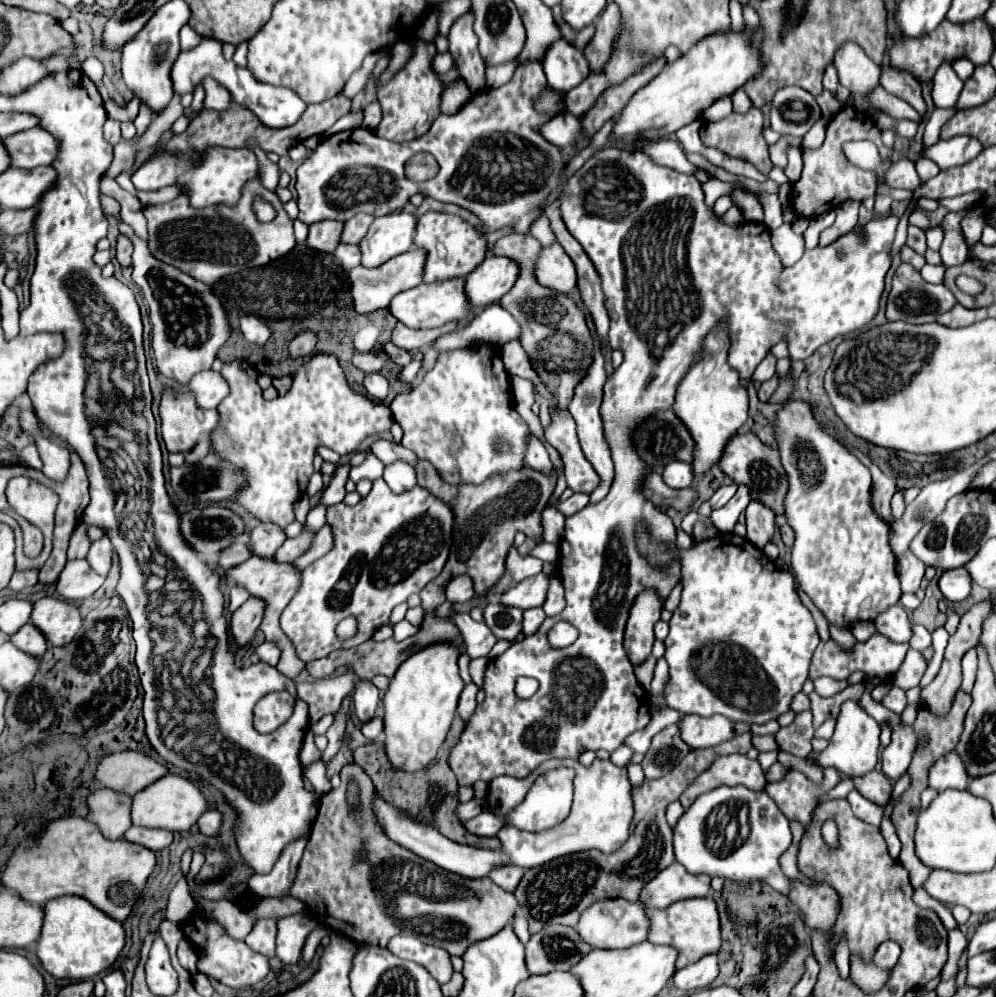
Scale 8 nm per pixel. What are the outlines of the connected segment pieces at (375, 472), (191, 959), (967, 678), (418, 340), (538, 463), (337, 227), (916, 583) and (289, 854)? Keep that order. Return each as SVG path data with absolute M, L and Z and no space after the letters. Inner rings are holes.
M368 453L365 461L361 465L350 469L349 479L355 483L362 480L362 478L368 478L374 481L382 477L384 467L384 464L374 454Z
M185 938L182 939L178 945L176 954L181 966L188 970L191 975L195 975L197 973L196 963L198 961L198 956L191 943Z
M968 650L962 658L962 672L964 672L964 680L962 680L962 686L960 690L964 692L970 692L972 686L974 686L974 676L976 676L976 666L978 666L978 658L976 658L976 650Z
M398 322L392 332L392 342L404 350L418 350L418 348L424 348L424 346L432 344L434 340L438 340L438 336L454 332L456 328L458 328L458 322L448 322L440 328L430 328L430 330L414 330L414 328L408 328L406 324Z
M528 434L528 444L526 444L526 454L524 454L524 462L534 468L535 471L543 474L551 474L553 464L550 462L550 456L544 448L544 442L540 438L536 438L534 434Z
M336 220L316 222L316 224L310 226L310 234L308 234L308 240L306 242L314 250L334 252L336 246L340 244L342 230L344 230L344 222L336 222Z
M912 552L898 556L898 576L902 584L902 592L916 592L924 578L924 562L920 562Z
M298 840L298 842L292 842L292 846L286 846L284 854L280 856L272 872L268 876L252 876L248 880L248 888L262 898L278 898L278 900L288 898L304 846L306 846L306 840Z

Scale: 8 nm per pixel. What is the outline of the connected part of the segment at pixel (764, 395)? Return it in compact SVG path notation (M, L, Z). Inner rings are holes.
M774 374L772 380L762 382L762 386L760 386L760 390L758 390L758 398L760 398L762 402L766 402L766 400L774 394L774 390L778 388L778 384L780 384L780 376L778 376L778 374Z

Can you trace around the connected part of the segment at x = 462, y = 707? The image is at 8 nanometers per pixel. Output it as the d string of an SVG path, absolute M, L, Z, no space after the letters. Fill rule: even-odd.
M468 684L464 686L462 694L460 694L460 702L458 702L458 716L468 722L472 716L474 716L474 710L476 710L476 692L478 688L474 684Z

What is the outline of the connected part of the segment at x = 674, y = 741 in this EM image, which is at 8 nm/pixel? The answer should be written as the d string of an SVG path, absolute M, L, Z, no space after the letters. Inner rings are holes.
M672 724L658 732L652 738L652 746L642 760L642 768L646 778L662 778L672 770L686 754L690 752L688 744L680 738L678 724Z

